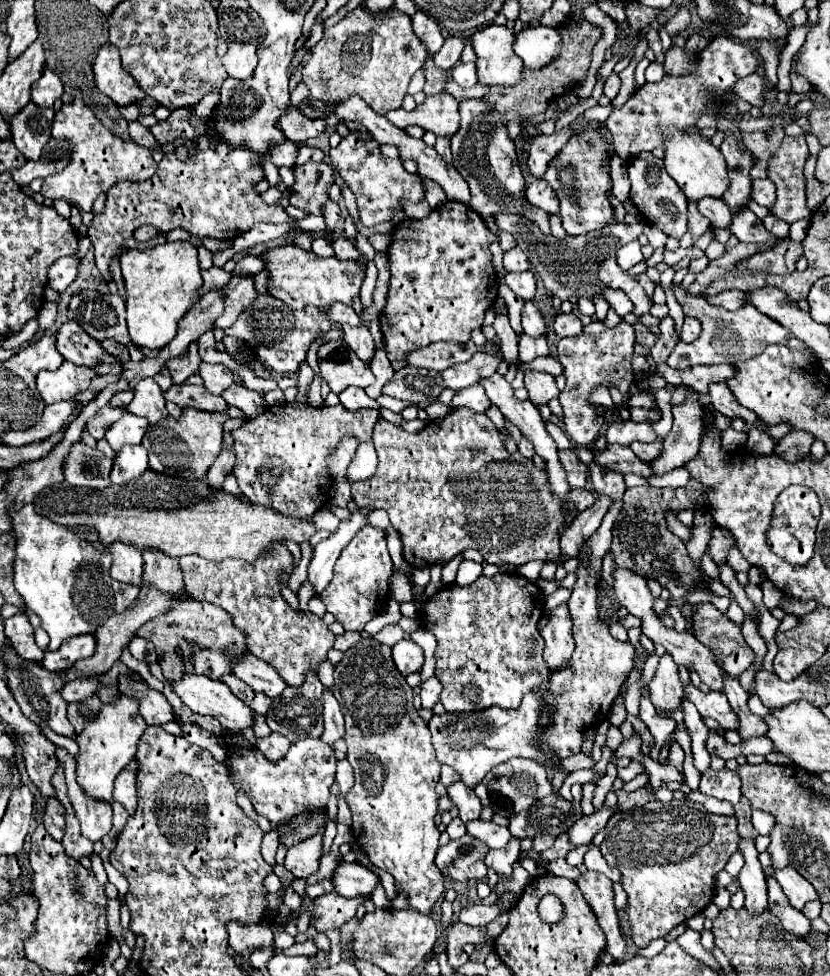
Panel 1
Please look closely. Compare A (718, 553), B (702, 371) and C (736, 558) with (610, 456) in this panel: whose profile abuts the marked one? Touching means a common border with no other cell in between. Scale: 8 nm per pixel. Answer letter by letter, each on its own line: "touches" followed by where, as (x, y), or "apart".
A: apart
B: apart
C: apart

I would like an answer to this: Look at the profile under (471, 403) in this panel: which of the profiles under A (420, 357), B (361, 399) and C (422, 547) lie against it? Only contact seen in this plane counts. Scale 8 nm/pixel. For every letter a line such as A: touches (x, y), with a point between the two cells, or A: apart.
A: apart
B: apart
C: touches (478, 412)

